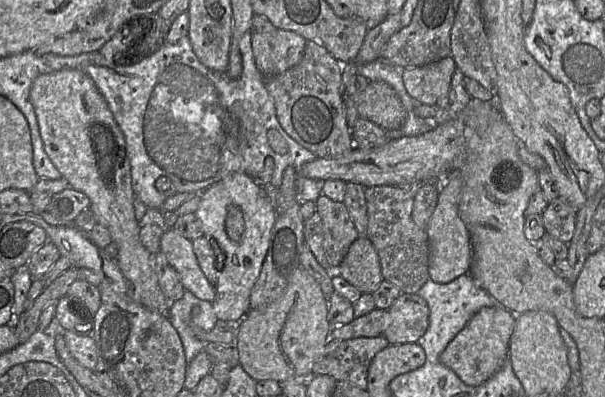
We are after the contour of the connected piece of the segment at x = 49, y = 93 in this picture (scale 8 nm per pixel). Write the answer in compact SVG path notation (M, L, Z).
M63 69L37 76L30 89L30 101L34 107L47 156L70 187L84 193L89 198L88 209L93 213L96 223L109 231L112 242L116 244L118 266L130 284L130 297L144 307L168 317L168 311L174 302L169 301L159 287L158 277L153 268L153 255L155 254L151 254L140 241L125 138L105 99L92 79L84 72L77 69Z

